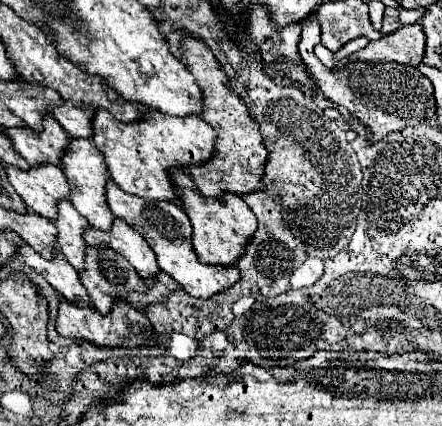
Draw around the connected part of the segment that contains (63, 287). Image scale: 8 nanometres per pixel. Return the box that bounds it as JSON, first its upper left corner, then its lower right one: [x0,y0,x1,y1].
[21,244,91,300]

